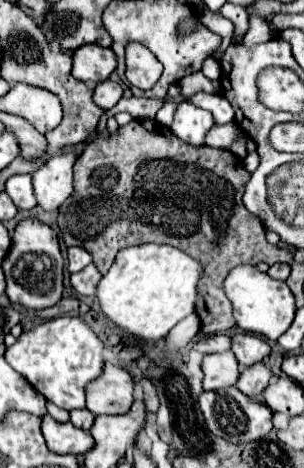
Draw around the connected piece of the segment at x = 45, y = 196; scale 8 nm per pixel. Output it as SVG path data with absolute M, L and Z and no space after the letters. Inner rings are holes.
M62 152L52 156L42 168L32 174L34 196L38 206L46 212L56 212L64 200L74 192L72 166L76 156L72 152Z

